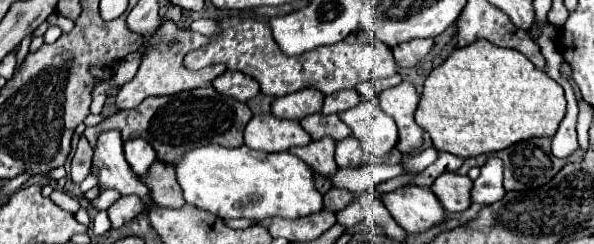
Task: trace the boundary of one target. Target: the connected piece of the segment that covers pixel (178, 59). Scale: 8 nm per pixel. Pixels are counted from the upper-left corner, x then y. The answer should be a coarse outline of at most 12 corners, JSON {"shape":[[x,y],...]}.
{"shape":[[173,21],[145,39],[137,75],[117,107],[151,95],[175,95],[211,83],[227,69],[183,67],[185,53],[209,37]]}

